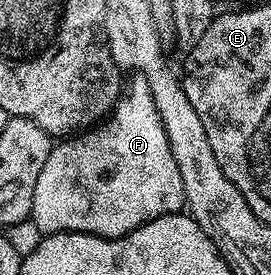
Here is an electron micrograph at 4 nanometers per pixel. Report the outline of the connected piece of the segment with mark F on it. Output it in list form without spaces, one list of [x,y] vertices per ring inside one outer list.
[[[135,76],[131,83],[124,85],[121,90],[122,97],[115,104],[115,109],[107,115],[106,119],[74,136],[64,137],[56,141],[51,147],[49,158],[41,169],[37,179],[37,186],[33,193],[33,204],[30,219],[35,222],[43,236],[49,234],[95,234],[98,238],[120,238],[133,232],[141,224],[149,220],[157,220],[166,214],[177,214],[184,209],[183,185],[181,184],[181,171],[177,168],[177,160],[173,160],[173,152],[169,148],[169,140],[165,136],[165,128],[161,124],[161,116],[157,112],[157,104],[153,104],[153,96],[149,92],[149,84],[142,76]]]

